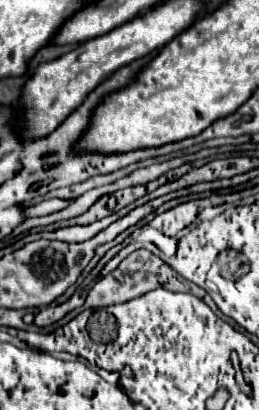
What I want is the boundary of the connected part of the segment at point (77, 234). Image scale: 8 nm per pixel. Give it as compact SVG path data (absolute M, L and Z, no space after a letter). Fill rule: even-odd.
M115 213L109 217L103 217L91 225L83 225L83 227L65 227L65 229L57 229L57 231L43 231L39 233L39 237L45 239L57 239L57 241L67 241L67 243L81 243L87 241L91 237L95 237L99 231L103 231L105 227L109 227L115 221Z

